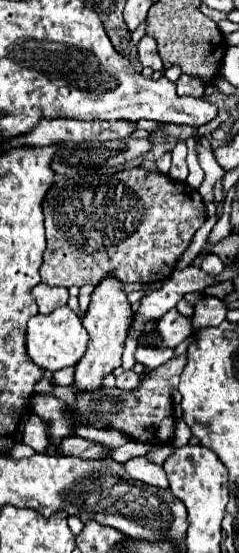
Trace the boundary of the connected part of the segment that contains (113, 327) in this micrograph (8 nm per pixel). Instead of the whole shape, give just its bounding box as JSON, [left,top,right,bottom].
[74,277,132,393]

